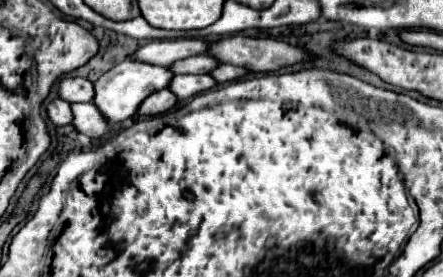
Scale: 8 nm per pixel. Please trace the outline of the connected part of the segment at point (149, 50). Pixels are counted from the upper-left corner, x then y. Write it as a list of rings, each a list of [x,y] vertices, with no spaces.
[[[189,38],[153,40],[153,42],[141,46],[131,58],[135,62],[149,62],[149,64],[157,64],[157,66],[165,66],[167,68],[175,60],[197,56],[197,54],[205,54],[207,52],[207,44],[209,42],[205,42],[205,40],[189,40]]]

